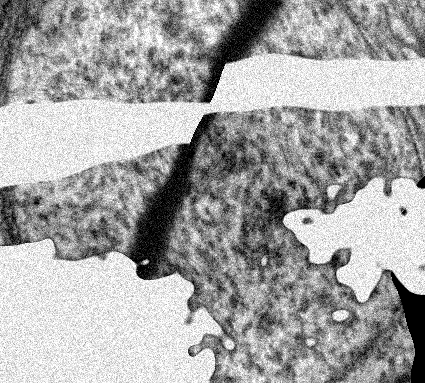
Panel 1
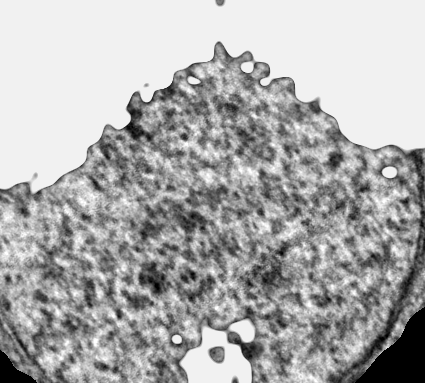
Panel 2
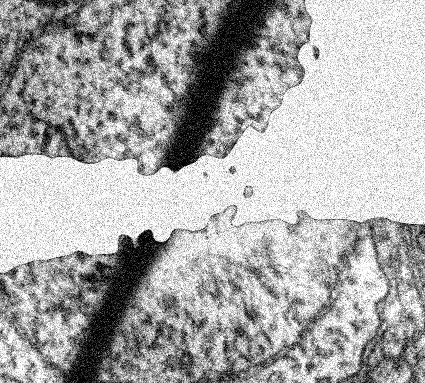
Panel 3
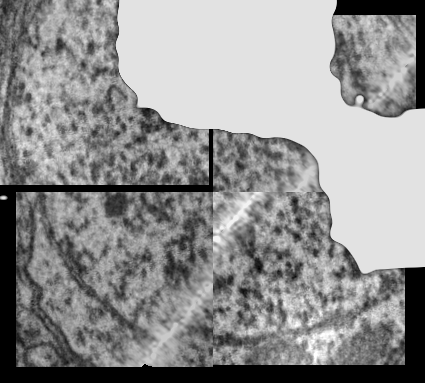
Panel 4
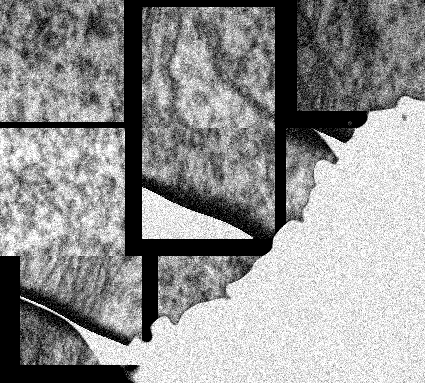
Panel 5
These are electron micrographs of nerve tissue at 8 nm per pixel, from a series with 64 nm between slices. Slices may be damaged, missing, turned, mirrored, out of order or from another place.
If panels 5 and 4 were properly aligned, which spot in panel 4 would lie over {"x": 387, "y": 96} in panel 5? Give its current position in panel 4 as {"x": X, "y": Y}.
{"x": 60, "y": 220}

